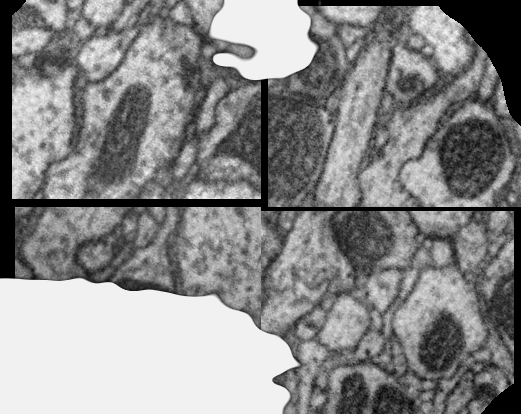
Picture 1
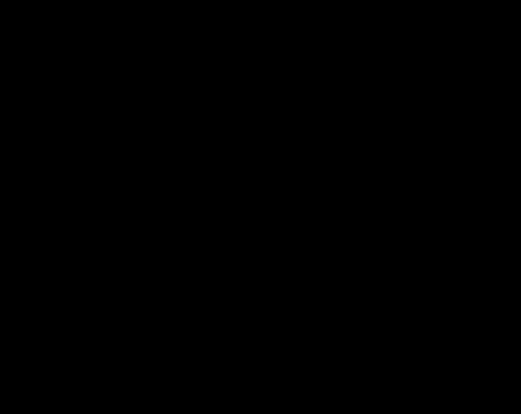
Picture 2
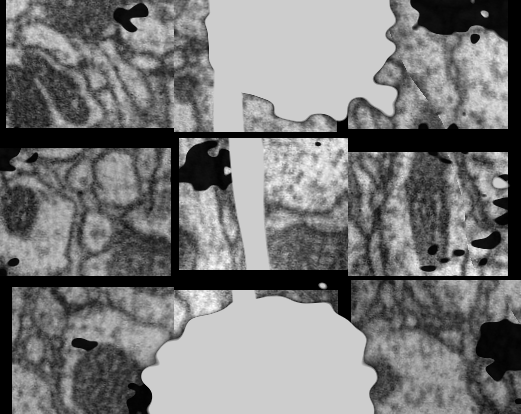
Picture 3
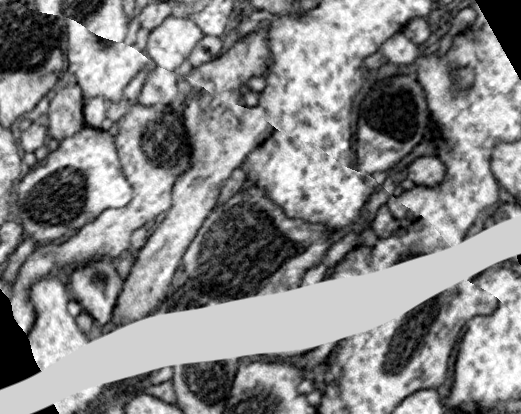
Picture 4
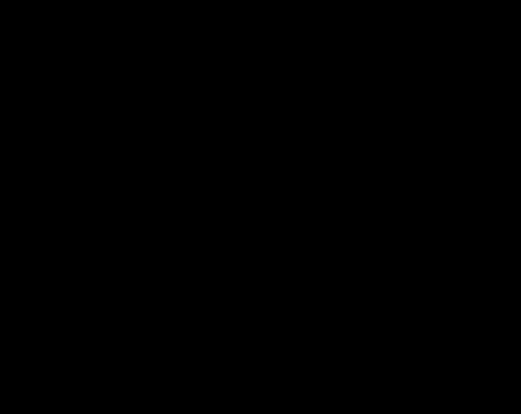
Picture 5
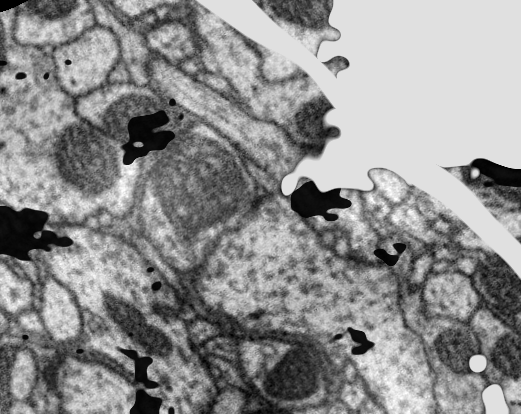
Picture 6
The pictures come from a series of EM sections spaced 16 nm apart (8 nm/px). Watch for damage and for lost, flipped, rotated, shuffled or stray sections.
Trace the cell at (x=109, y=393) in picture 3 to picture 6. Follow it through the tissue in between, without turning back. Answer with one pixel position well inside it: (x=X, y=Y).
(x=308, y=19)

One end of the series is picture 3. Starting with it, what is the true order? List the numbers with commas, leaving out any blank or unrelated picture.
3, 1, 4, 6

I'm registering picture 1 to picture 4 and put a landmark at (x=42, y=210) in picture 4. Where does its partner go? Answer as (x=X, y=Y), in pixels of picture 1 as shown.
(x=481, y=141)

